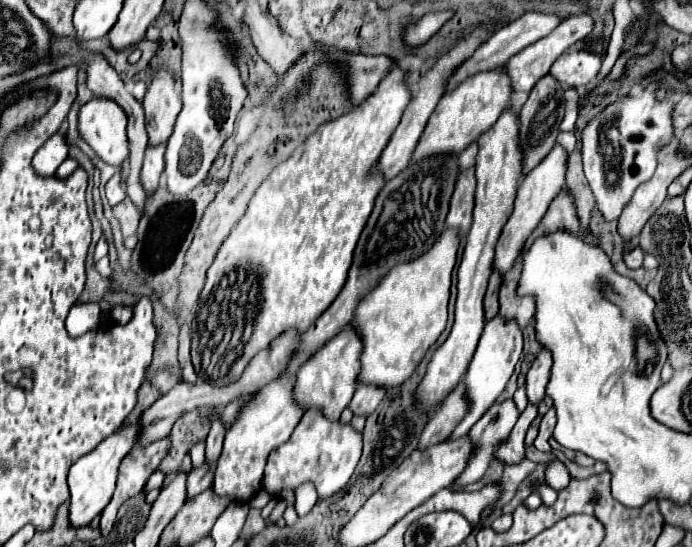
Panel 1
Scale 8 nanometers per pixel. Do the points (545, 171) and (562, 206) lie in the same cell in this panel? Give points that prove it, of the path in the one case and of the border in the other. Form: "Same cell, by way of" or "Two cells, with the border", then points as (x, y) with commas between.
Two cells, with the border (528, 240), (541, 222), (541, 219), (545, 216), (545, 213), (547, 213), (553, 199), (562, 190), (567, 189)

